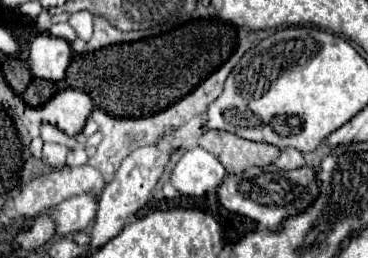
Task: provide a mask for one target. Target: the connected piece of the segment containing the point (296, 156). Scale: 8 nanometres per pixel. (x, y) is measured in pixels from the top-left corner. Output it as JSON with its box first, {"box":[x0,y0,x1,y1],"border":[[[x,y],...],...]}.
{"box":[275,149,305,169],"border":[[[283,149],[279,159],[275,161],[275,165],[279,169],[297,169],[297,167],[303,167],[305,161],[303,161],[303,155],[297,149]]]}

